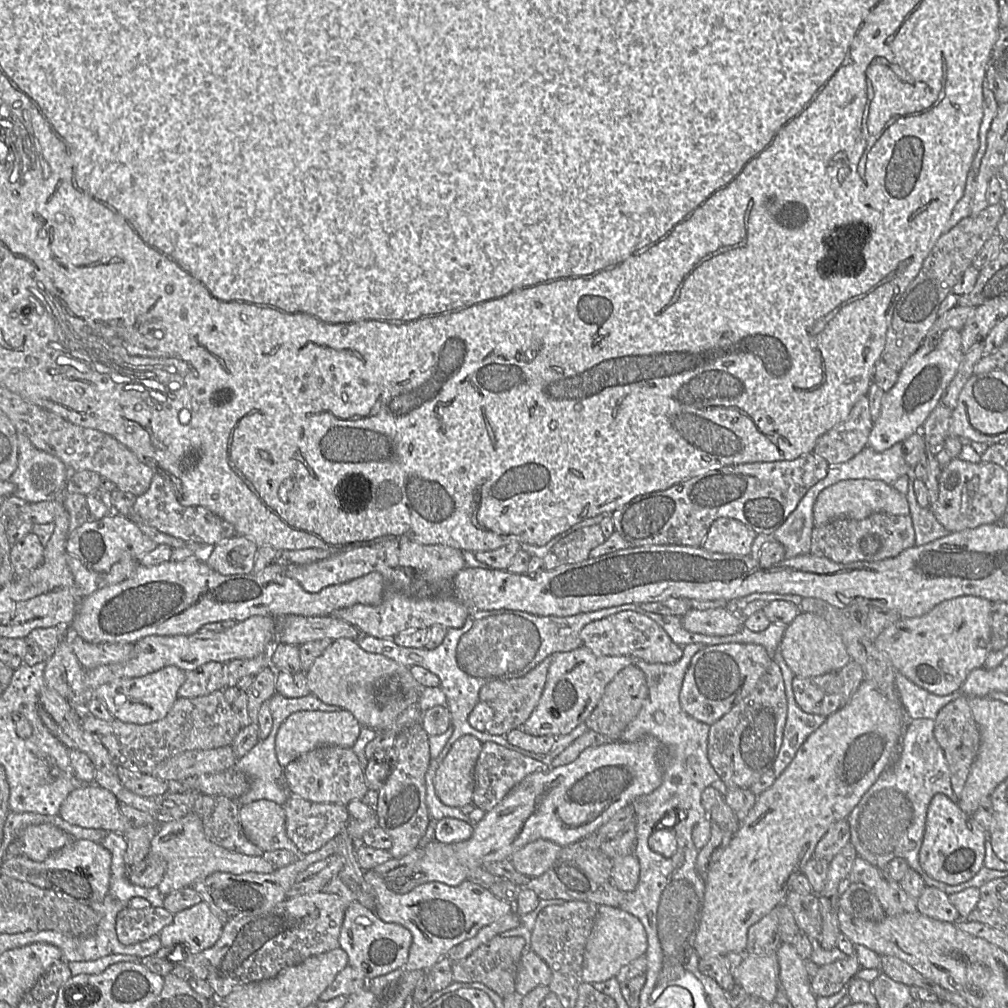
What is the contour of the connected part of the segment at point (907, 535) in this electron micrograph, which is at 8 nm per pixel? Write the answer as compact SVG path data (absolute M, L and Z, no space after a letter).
M874 513L864 519L838 518L823 526L814 527L809 553L845 564L896 557L914 545L915 531L909 515Z

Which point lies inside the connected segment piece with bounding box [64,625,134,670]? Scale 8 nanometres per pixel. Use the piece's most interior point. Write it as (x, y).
(90, 656)

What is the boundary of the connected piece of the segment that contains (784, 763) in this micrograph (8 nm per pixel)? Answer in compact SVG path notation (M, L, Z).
M779 648L775 652L773 659L781 668L787 698L787 719L784 727L783 740L772 766L777 777L792 761L797 750L806 738L823 724L827 716L806 713L799 707L792 689L792 682L795 675L786 664Z

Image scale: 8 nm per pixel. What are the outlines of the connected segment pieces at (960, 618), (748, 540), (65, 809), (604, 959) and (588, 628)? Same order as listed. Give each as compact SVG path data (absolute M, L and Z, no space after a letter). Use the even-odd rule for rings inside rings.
M982 597L948 599L924 615L901 617L874 644L913 683L935 695L948 695L960 689L971 670L984 666L992 651L991 608L992 602Z
M721 517L712 523L702 548L713 553L750 555L757 535L742 522Z
M97 784L73 790L63 802L59 816L72 825L120 834L132 827L122 814L117 797Z
M599 905L584 951L583 981L592 984L615 977L622 967L644 955L647 947L646 931L637 917L619 907Z
M621 611L587 624L580 633L582 645L598 656L629 656L651 664L679 661L683 647L672 641L665 630L647 616L635 611Z

